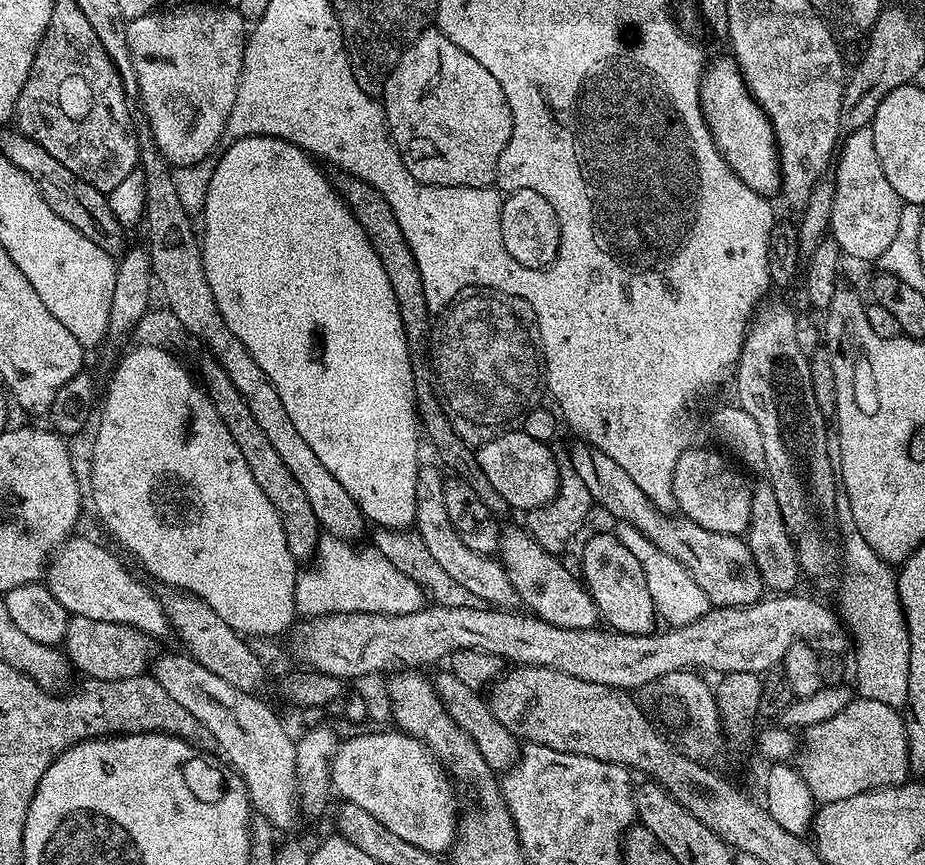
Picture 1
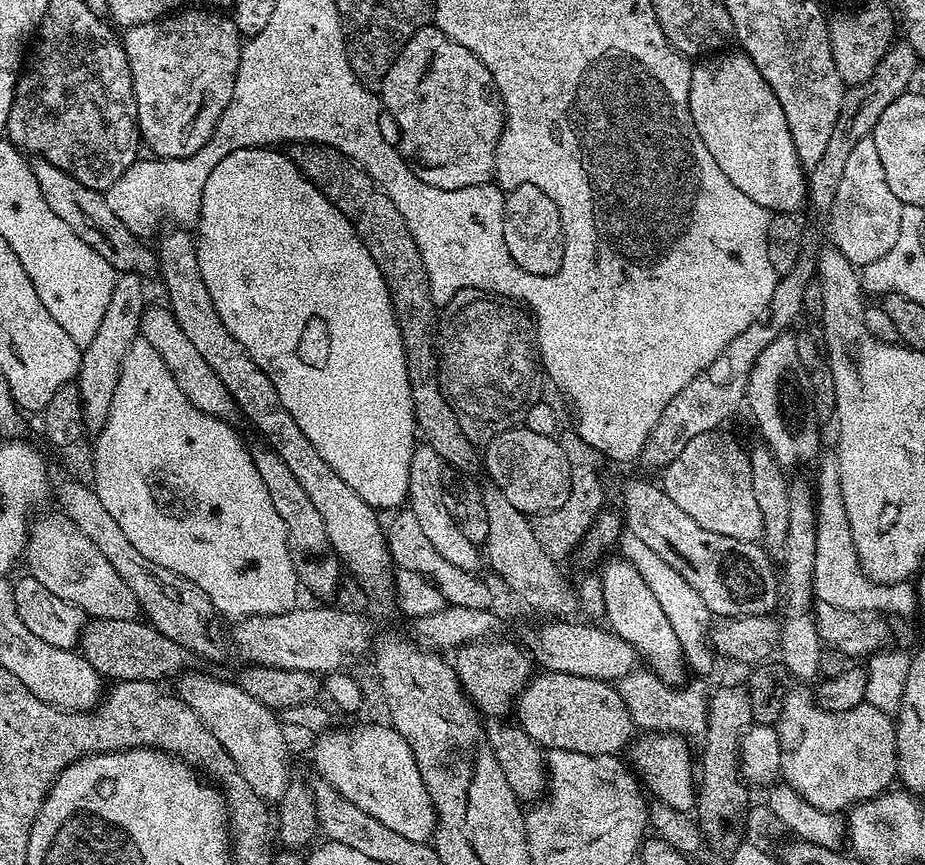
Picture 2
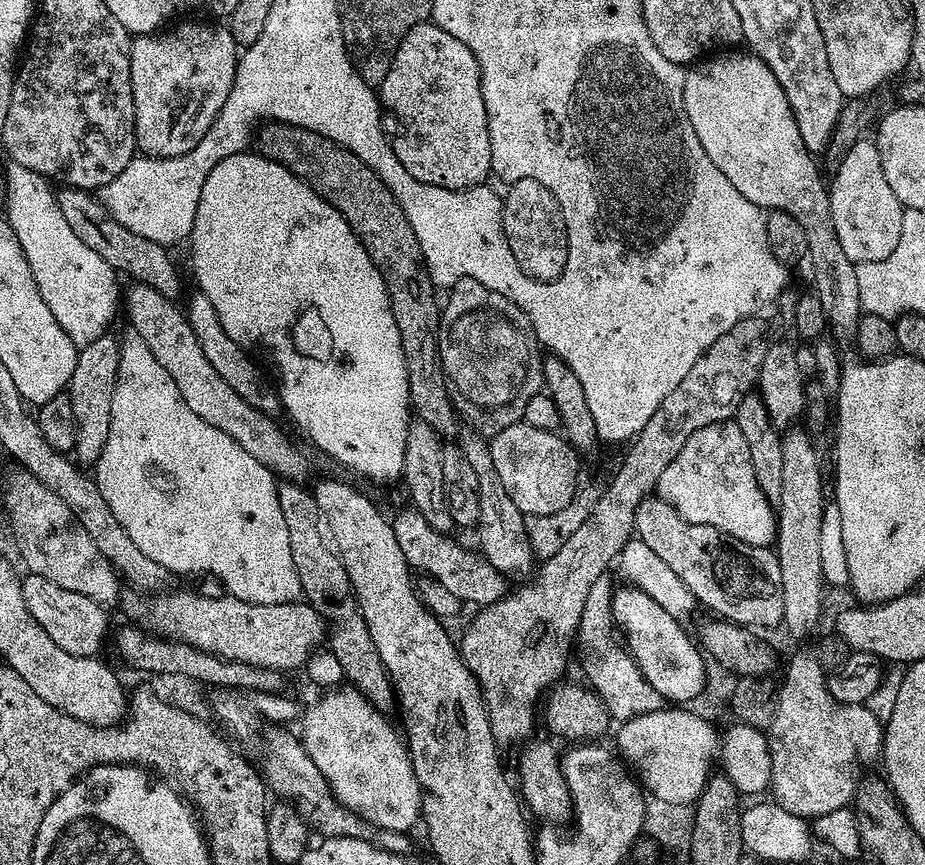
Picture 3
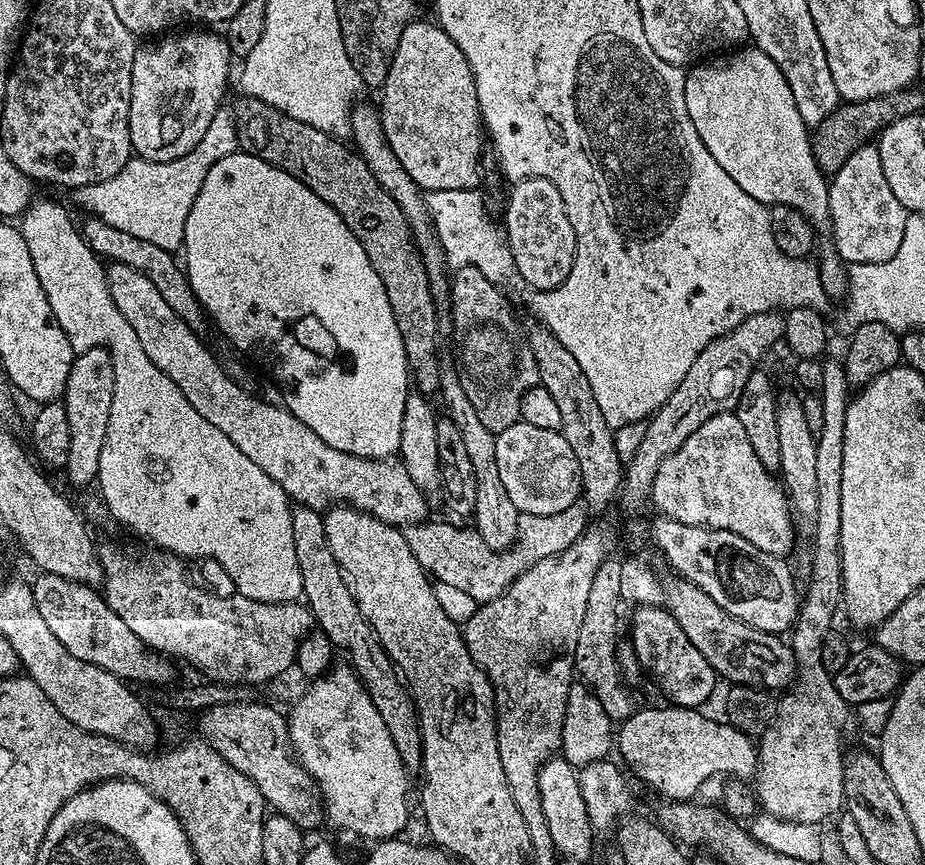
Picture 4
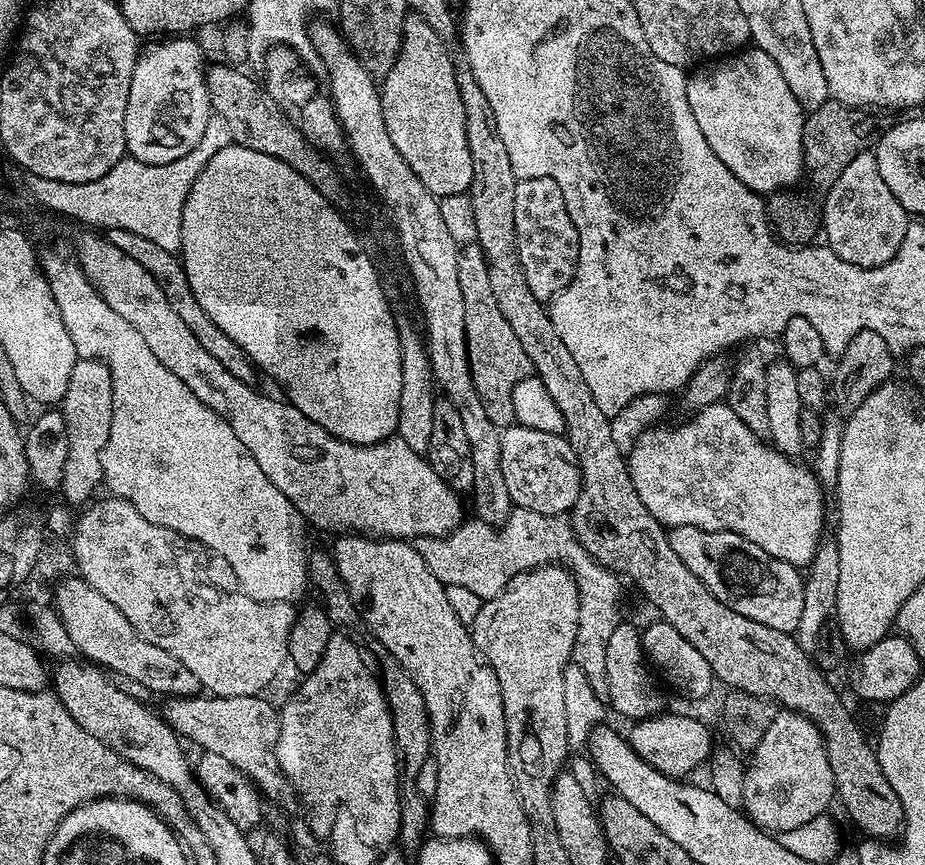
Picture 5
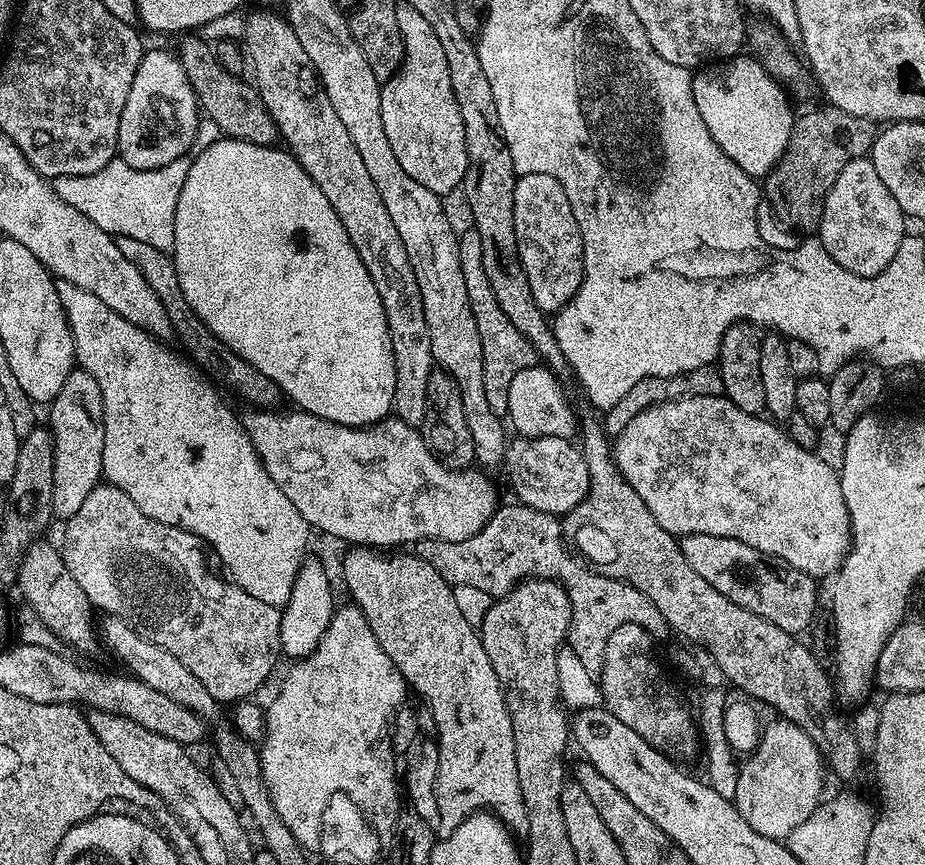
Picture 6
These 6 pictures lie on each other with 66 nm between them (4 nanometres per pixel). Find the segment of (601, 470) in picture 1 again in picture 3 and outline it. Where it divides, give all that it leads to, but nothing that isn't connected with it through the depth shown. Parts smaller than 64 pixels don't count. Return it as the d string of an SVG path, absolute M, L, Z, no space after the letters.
M656 494L649 496L638 506L635 535L646 546L650 546L650 550L654 550L654 554L658 554L658 558L662 558L662 562L666 562L666 566L670 566L670 570L674 570L674 574L682 578L682 582L686 582L697 605L704 607L705 604L712 611L709 613L753 630L772 628L775 624L777 627L783 621L782 566L778 566L778 558L771 547L750 546L714 526L690 522L679 516L674 506L670 506Z

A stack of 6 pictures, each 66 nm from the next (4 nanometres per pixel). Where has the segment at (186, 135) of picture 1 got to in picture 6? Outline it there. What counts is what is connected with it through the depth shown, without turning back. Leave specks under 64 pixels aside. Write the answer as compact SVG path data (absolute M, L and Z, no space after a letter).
M145 51L118 122L116 147L119 159L138 170L166 166L191 149L200 119L202 109L179 55Z

